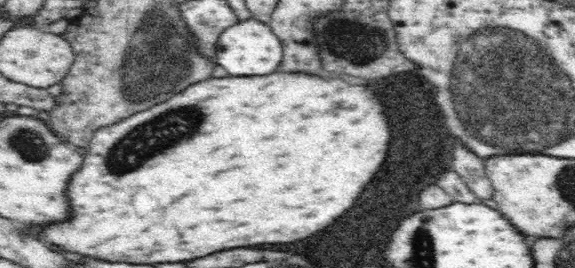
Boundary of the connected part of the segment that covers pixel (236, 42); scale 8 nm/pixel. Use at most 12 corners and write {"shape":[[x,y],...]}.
{"shape":[[249,19],[216,42],[217,64],[231,76],[279,68],[282,41],[268,23]]}

